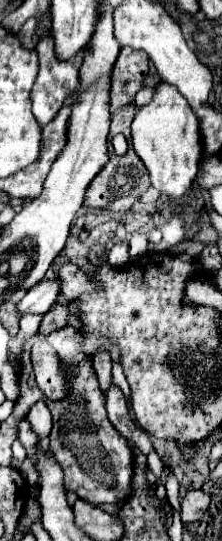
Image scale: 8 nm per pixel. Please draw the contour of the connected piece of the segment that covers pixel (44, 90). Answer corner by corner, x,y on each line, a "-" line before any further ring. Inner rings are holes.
48,29
40,35
36,53
38,53
40,67
38,67
38,77
34,81
34,87
32,87
32,113
40,125
48,125
50,119
54,119
56,113
62,109
66,99
80,87
80,67
84,61
84,49
76,53
70,61
58,61
58,57
54,57
54,39
50,37
50,29

